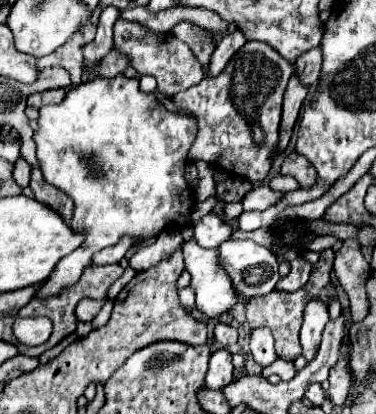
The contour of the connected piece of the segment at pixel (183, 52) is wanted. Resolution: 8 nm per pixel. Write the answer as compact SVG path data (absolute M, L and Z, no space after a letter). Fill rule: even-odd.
M118 19L114 25L114 47L130 57L130 63L138 71L138 75L156 77L158 91L164 97L174 97L194 83L200 83L200 79L204 77L202 71L198 71L198 63L194 63L194 55L190 55L190 47L186 47L186 43L172 33L152 33L146 31L140 23Z

